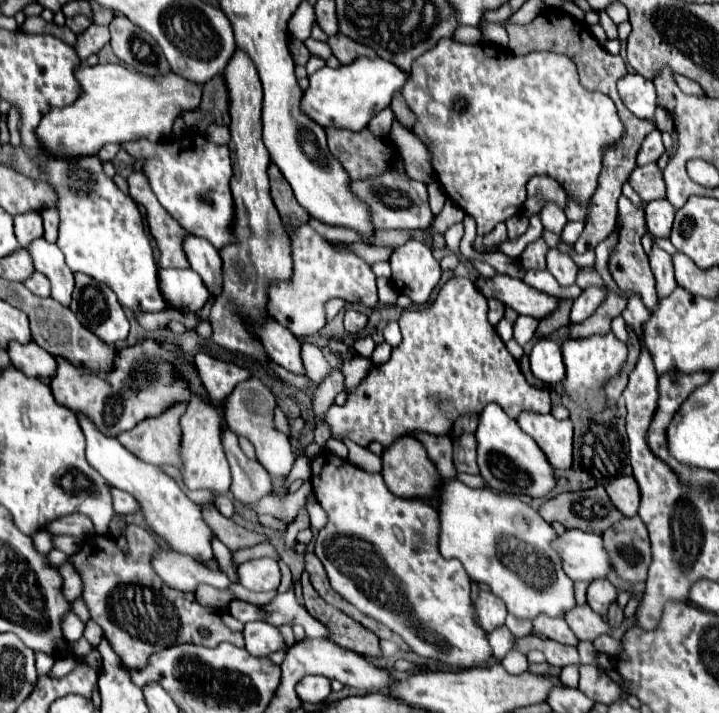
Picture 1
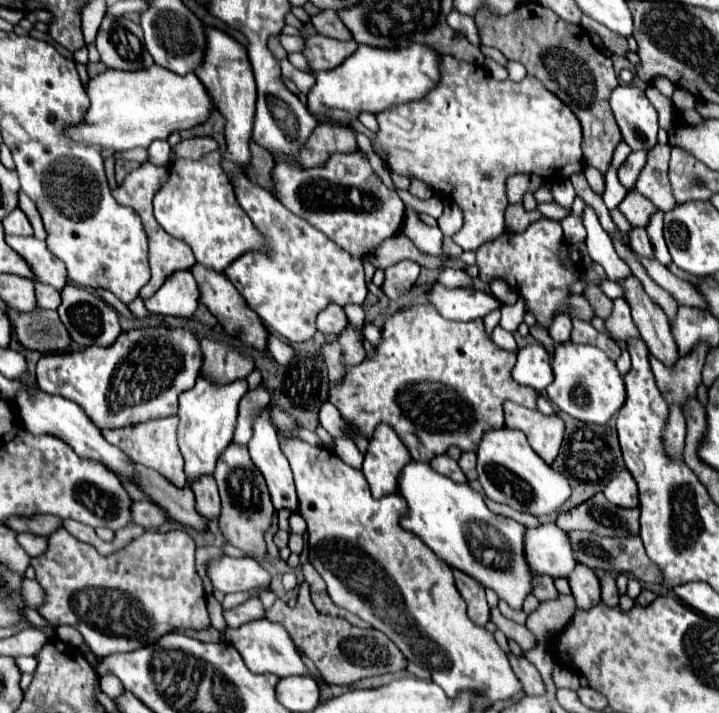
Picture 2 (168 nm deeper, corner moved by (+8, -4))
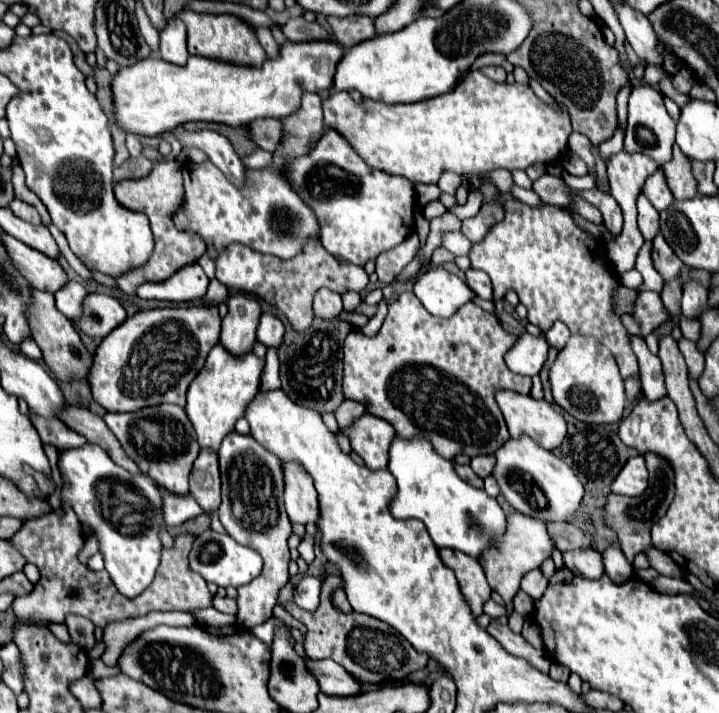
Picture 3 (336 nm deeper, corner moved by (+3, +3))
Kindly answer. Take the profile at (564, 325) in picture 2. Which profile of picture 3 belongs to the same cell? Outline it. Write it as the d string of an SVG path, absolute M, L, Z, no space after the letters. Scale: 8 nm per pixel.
M555 322L553 326L551 326L551 330L547 330L547 342L551 344L551 346L555 346L555 348L563 348L565 346L565 342L567 342L567 338L571 336L571 332L569 332L569 328L563 324L563 322Z

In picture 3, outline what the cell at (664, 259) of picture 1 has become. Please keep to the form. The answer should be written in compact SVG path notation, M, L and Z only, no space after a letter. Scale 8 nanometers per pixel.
M643 194L637 198L637 210L639 210L637 222L643 238L653 240L655 234L659 232L659 212L651 206L651 202Z

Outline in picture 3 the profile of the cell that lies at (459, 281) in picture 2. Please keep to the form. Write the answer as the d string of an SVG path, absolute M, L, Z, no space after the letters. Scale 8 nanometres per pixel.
M469 268L465 272L465 278L467 278L467 284L469 288L483 300L491 300L491 280L489 276L485 276L485 272L477 272L473 268Z

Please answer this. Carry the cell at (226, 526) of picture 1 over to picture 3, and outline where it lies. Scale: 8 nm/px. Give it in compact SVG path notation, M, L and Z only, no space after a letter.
M67 406L65 412L61 412L61 420L65 420L65 424L75 432L83 434L89 442L105 448L105 452L113 458L113 462L125 468L127 472L141 472L135 460L129 460L129 456L125 456L125 450L121 448L119 440L113 436L113 432L109 432L107 424L97 414L89 412L87 408Z

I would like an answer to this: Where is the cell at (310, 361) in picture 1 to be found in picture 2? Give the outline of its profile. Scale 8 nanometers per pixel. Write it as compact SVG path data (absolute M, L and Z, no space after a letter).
M270 333L266 339L266 351L276 363L288 363L288 359L292 359L292 347L274 333Z

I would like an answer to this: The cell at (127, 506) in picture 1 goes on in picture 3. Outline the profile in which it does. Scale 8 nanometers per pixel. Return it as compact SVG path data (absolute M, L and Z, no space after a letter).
M165 494L163 496L163 520L167 526L179 526L189 518L199 516L203 510L199 508L199 504L191 498L191 496L173 496L173 494Z

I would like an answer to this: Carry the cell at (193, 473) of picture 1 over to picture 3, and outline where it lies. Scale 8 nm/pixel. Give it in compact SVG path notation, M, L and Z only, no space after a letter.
M217 344L203 366L203 370L195 376L187 390L185 412L193 424L197 434L197 442L201 448L211 448L217 452L221 440L233 432L235 422L245 414L245 404L255 398L259 390L259 376L263 370L263 360L259 360L253 352L245 358L231 356L221 344Z

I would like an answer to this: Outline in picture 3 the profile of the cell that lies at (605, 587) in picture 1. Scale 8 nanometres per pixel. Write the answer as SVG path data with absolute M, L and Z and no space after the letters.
M571 550L571 552L563 552L563 560L565 566L581 578L589 578L589 580L599 580L605 572L603 572L603 562L601 562L601 554L597 550Z

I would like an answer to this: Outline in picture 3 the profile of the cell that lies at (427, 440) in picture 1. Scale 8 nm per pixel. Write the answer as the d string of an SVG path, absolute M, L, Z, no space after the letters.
M453 462L453 466L455 466L455 472L459 474L461 480L469 482L469 484L475 486L475 488L483 488L483 480L481 480L469 466L465 466L465 464L457 464L457 462Z

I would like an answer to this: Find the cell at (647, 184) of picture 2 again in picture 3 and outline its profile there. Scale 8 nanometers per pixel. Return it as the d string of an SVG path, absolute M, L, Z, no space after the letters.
M677 144L673 146L671 160L661 164L661 170L665 172L669 190L673 192L675 200L687 200L687 198L693 198L697 194L697 182L691 174L689 158L677 148Z

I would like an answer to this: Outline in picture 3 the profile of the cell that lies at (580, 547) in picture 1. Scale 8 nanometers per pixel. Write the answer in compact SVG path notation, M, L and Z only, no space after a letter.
M513 512L507 516L507 532L497 540L497 544L493 548L483 552L481 566L485 568L489 586L501 594L505 604L511 604L515 592L519 590L521 578L527 572L539 568L547 558L551 558L553 550L557 550L557 546L553 544L553 538L549 536L549 532L545 532L543 520L529 518L521 512Z

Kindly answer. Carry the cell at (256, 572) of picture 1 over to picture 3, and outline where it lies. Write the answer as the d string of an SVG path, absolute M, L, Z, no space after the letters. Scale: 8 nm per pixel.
M205 530L203 534L197 536L193 550L189 554L189 560L191 560L191 568L197 574L201 574L207 582L215 582L217 586L223 586L223 588L227 588L227 586L239 588L243 584L249 584L263 570L263 558L255 550L241 546L231 536L217 534L213 530Z

